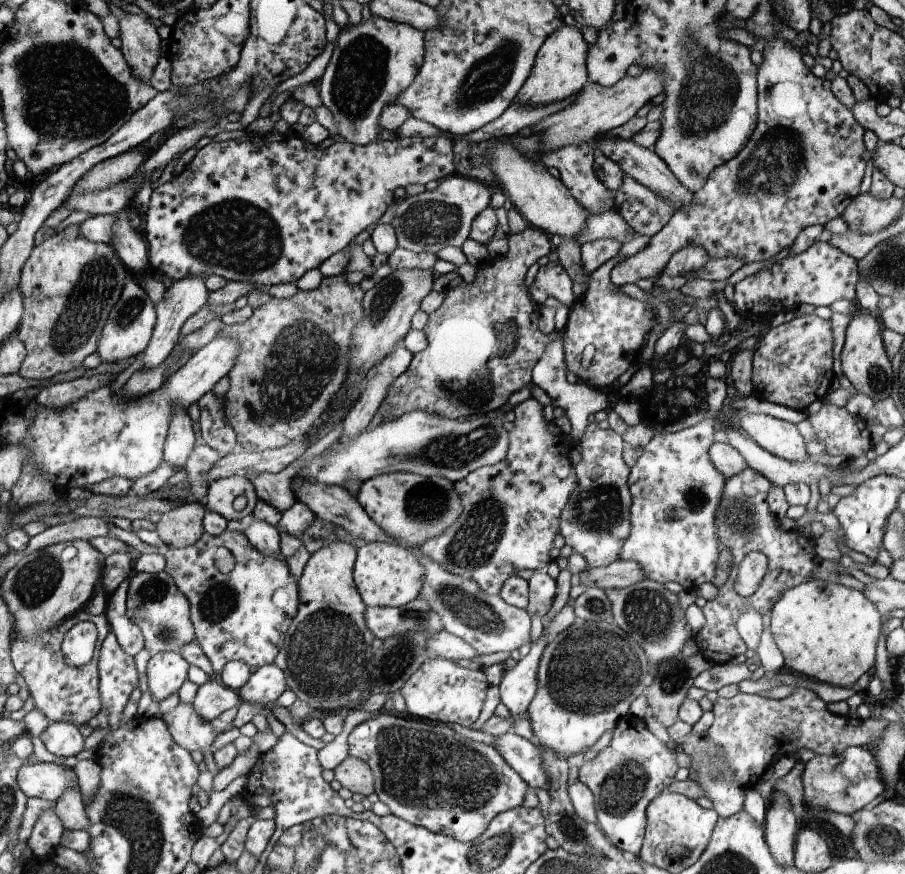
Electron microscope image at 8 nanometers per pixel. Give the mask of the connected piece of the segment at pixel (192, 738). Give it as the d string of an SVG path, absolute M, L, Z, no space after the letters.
M179 702L174 710L166 712L161 719L167 724L174 739L188 752L200 751L205 754L212 752L211 747L217 740L209 721L200 718L194 710L193 704Z

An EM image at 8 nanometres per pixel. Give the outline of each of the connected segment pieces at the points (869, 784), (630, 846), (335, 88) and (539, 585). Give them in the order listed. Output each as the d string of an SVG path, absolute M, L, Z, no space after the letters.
M850 747L832 756L816 755L802 771L803 800L814 810L830 810L851 816L878 800L886 790L876 758L866 748Z
M633 715L624 717L612 730L612 740L594 760L586 762L579 768L580 782L587 786L593 794L596 806L597 825L612 840L614 846L630 857L638 858L646 839L647 807L654 802L666 786L674 782L674 774L678 770L676 753L670 750L644 726L642 719Z
M372 15L365 22L341 29L332 56L323 75L317 80L322 104L332 112L335 124L338 127L336 139L348 141L352 144L364 146L378 139L382 130L380 114L386 106L391 105L404 92L412 80L416 78L418 70L424 62L424 33L422 29L399 21L391 21L384 17Z
M535 570L528 584L531 584L531 602L528 603L528 608L525 608L526 612L543 619L550 612L556 596L556 579L548 576L545 570Z

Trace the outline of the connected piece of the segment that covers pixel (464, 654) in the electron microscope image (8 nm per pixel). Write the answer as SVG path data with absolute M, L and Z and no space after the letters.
M448 631L438 632L429 636L426 642L426 652L430 657L440 657L448 660L472 660L479 656L465 640Z

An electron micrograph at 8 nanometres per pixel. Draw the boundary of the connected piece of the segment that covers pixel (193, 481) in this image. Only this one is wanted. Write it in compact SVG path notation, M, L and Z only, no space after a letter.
M208 444L194 445L185 464L186 482L188 483L188 490L192 493L192 499L204 505L205 508L207 490L210 483L208 472L220 457L219 452L208 446Z

